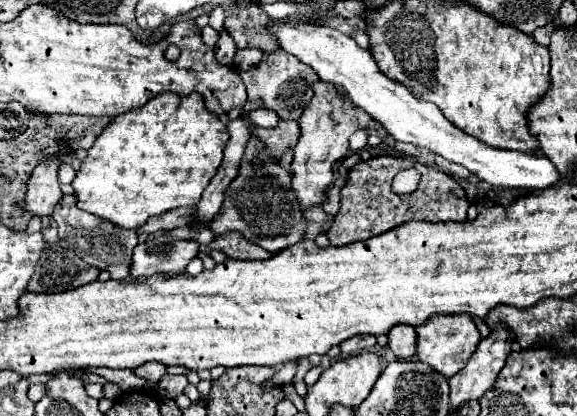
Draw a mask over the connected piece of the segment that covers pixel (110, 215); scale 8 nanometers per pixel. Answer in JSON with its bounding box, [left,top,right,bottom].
[72,92,226,230]

